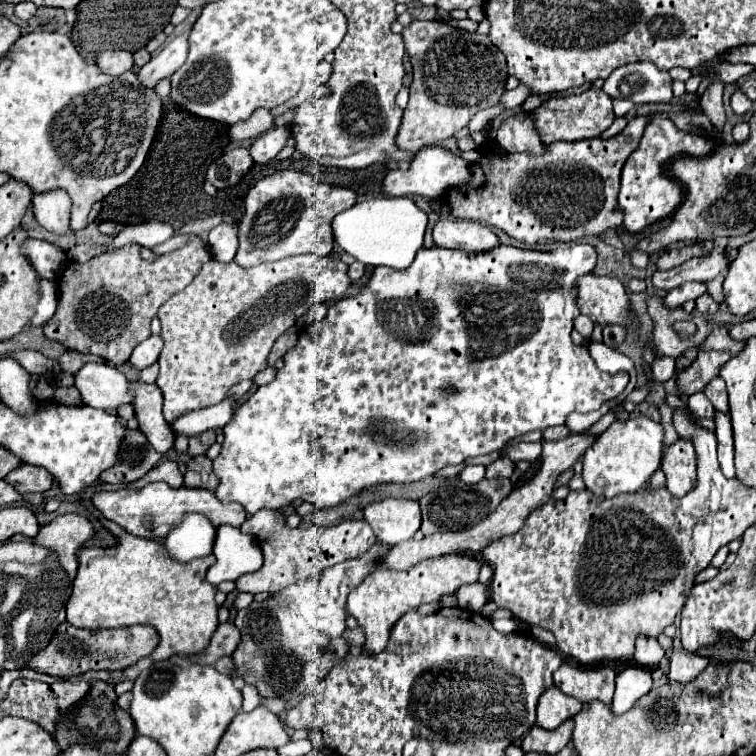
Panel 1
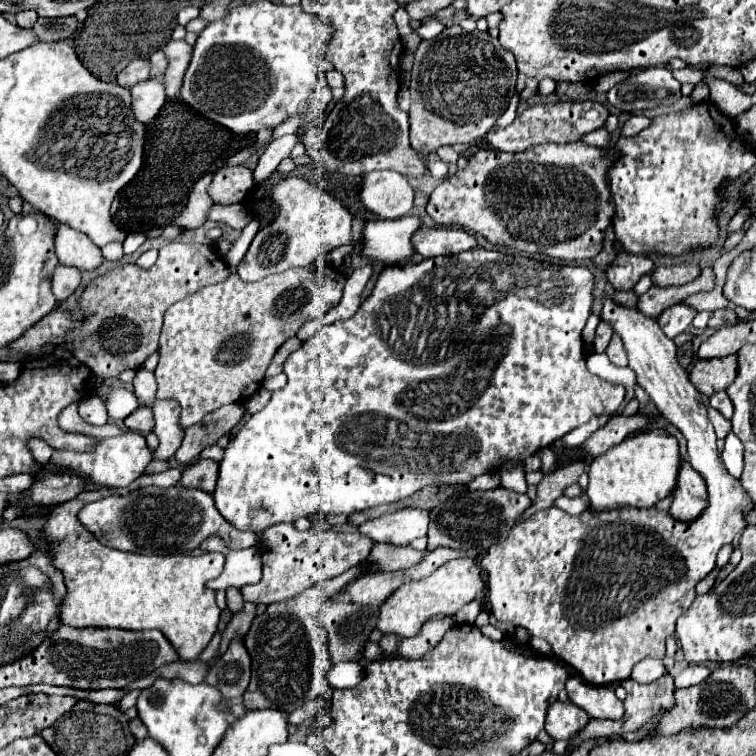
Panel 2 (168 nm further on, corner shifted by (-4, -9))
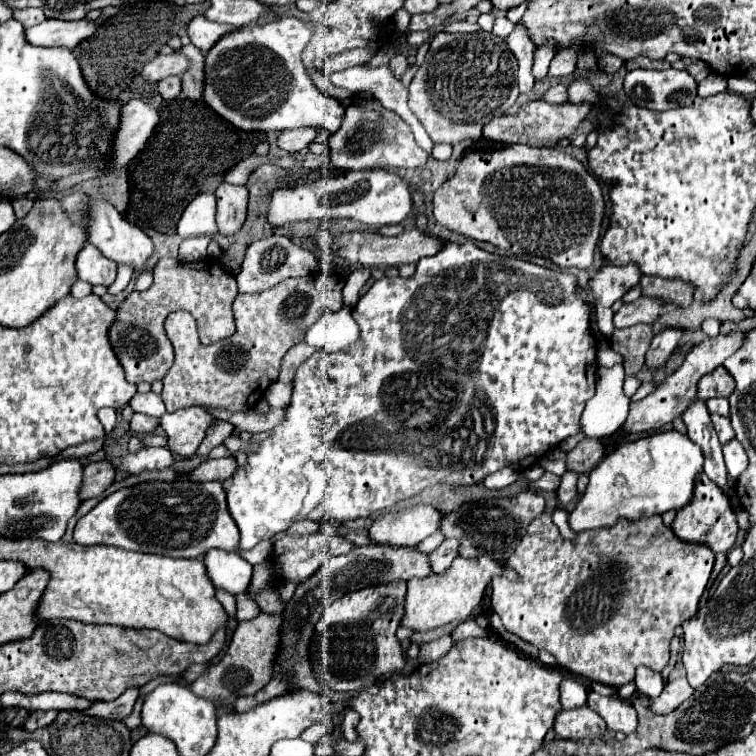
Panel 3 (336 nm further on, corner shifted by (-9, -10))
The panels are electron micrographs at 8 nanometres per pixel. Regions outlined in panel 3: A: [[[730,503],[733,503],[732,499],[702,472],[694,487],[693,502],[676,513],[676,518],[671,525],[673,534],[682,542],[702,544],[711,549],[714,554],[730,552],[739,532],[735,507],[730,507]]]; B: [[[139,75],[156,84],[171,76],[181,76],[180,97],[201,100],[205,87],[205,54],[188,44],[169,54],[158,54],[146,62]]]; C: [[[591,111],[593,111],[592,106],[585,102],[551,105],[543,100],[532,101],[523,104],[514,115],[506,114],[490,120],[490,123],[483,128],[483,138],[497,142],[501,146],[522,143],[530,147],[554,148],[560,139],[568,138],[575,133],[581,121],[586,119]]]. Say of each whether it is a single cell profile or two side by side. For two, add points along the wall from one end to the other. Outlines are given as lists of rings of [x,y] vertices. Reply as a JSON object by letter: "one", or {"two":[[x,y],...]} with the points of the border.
{"A":"one","B":{"two":[[178,50],[190,62],[188,69],[180,75]]},"C":"one"}

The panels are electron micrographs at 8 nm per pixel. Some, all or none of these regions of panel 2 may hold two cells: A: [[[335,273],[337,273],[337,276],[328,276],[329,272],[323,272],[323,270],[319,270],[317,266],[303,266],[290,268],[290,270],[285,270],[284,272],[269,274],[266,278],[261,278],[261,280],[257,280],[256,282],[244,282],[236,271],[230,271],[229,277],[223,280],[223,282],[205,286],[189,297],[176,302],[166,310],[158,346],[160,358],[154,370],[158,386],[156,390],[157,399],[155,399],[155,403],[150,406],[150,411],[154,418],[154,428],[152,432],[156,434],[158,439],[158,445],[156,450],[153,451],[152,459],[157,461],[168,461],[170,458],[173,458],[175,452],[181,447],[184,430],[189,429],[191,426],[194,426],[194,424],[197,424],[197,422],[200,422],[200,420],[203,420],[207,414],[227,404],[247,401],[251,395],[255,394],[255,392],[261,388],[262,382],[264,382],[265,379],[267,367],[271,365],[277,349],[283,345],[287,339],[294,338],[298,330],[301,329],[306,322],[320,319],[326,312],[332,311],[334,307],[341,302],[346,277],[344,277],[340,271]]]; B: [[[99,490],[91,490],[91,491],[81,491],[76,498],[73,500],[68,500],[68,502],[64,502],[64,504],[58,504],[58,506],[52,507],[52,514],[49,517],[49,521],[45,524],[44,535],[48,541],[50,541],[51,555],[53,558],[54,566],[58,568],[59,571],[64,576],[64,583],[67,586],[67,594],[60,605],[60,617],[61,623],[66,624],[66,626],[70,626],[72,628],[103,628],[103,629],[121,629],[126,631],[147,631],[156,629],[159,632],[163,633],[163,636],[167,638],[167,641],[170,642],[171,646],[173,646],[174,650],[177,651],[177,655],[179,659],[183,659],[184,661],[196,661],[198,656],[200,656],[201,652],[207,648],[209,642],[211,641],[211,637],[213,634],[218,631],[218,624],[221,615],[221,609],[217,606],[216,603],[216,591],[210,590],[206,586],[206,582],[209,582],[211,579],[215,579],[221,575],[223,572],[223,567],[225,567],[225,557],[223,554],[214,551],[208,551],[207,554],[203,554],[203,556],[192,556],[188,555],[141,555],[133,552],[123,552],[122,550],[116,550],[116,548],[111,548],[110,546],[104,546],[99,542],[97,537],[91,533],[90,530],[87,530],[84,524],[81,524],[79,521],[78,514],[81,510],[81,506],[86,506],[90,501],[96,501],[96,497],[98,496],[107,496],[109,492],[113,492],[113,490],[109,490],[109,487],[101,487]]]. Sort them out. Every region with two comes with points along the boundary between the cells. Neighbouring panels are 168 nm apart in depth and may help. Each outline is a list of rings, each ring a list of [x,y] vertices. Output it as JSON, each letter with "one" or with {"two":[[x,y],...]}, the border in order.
{"A":{"two":[[157,398],[171,398],[177,403],[180,408],[177,415],[177,425],[183,431]]},"B":"one"}

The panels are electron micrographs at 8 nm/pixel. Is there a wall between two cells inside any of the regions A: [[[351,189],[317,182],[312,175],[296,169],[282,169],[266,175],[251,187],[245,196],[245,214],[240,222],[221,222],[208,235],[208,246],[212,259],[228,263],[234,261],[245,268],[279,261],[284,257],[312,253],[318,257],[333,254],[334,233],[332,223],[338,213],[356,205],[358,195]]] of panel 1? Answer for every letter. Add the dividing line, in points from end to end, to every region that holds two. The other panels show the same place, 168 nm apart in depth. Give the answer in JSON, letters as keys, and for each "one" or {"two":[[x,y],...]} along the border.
{"A":{"two":[[238,222],[237,247],[234,260]]}}

